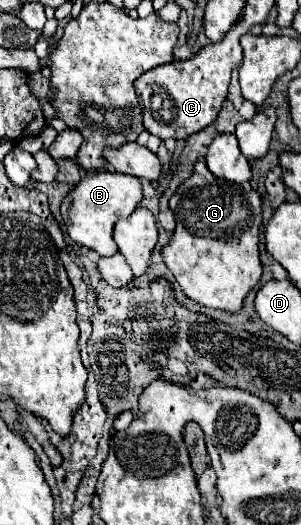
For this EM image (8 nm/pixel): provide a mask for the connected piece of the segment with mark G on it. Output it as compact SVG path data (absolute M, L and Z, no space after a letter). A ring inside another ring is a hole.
M203 158L197 160L193 176L171 198L177 228L173 240L163 248L163 260L187 298L231 314L241 310L245 296L259 284L263 272L259 260L261 206L261 194L249 184L227 184L209 172Z

